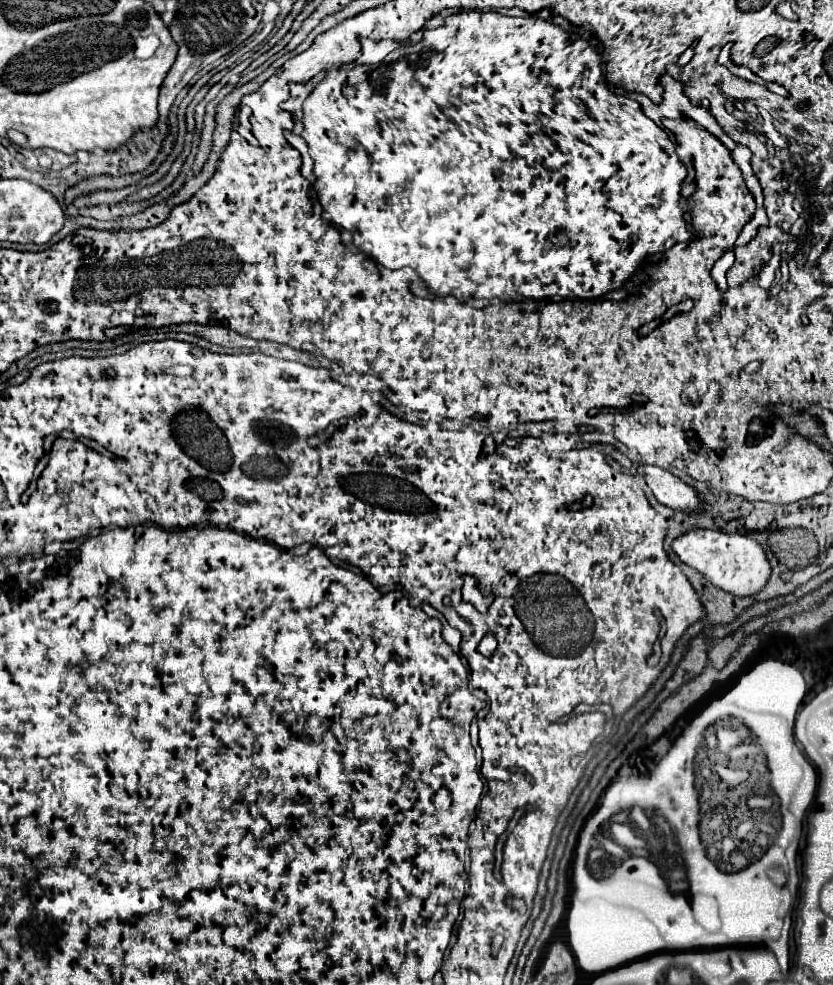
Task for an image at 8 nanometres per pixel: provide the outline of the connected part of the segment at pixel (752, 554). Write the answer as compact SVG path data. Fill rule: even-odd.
M694 528L684 532L682 536L674 538L672 550L678 554L678 558L702 572L712 584L718 588L738 594L738 596L750 596L756 594L768 580L770 576L770 564L766 560L764 548L754 542L748 536L742 534L726 534L720 530L704 530L704 528Z

